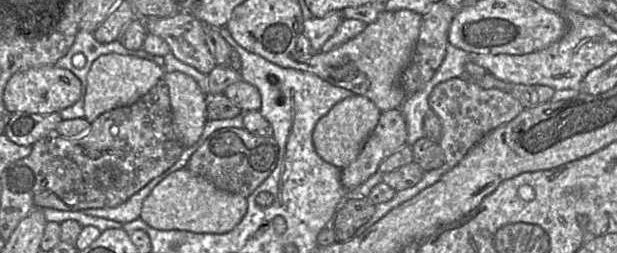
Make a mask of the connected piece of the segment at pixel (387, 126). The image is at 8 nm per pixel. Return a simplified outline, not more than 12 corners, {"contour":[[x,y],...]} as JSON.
{"contour":[[399,108],[381,112],[354,161],[341,169],[346,197],[407,145]]}

